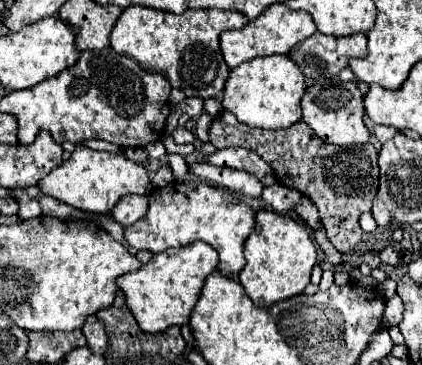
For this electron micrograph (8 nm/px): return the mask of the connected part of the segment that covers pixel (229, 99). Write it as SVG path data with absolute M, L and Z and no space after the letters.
M270 55L244 61L230 71L224 87L222 107L236 115L240 123L260 129L286 129L300 121L300 99L306 91L302 71L286 55Z

